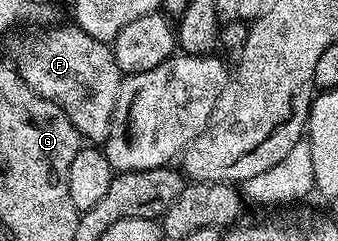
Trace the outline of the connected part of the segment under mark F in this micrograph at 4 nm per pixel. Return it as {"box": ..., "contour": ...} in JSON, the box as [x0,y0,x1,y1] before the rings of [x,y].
{"box":[20,26,124,141],"contour":[[[69,26],[63,31],[50,31],[39,43],[32,44],[22,59],[20,74],[37,95],[64,109],[68,121],[72,121],[83,140],[105,141],[124,76],[120,65],[116,65],[110,43],[88,37],[88,33],[79,31],[77,26]]]}

